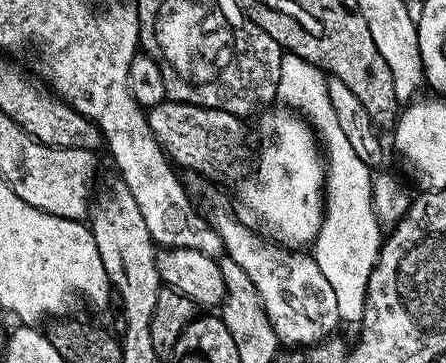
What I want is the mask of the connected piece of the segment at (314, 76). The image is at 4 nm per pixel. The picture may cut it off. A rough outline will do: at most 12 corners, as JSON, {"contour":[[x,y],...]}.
{"contour":[[285,52],[277,100],[323,149],[311,255],[339,320],[363,318],[383,226],[320,68]]}

